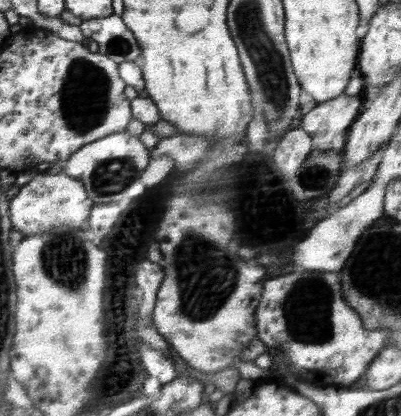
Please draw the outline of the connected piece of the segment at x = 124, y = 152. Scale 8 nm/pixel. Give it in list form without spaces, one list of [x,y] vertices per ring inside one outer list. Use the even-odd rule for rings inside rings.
[[[123,131],[82,146],[64,162],[63,173],[79,180],[91,198],[93,195],[116,194],[124,190],[133,180],[140,178],[151,160],[150,156],[149,148],[141,139]]]

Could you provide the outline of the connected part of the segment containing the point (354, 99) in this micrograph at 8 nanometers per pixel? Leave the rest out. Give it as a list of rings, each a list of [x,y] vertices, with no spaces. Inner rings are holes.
[[[341,94],[317,104],[299,126],[310,135],[313,149],[330,150],[341,144],[365,105],[362,96]]]

